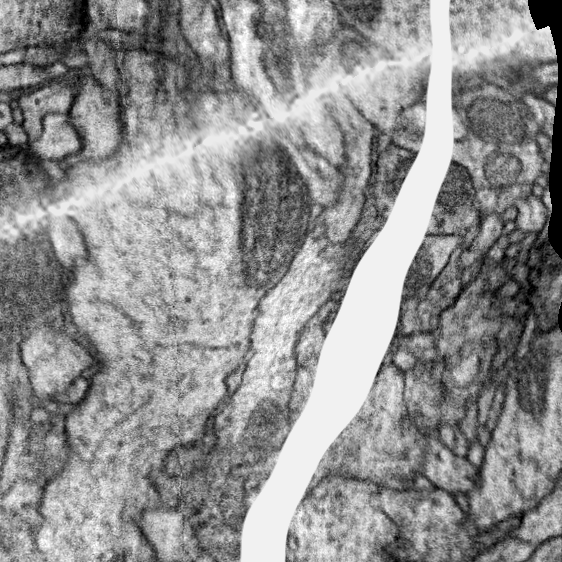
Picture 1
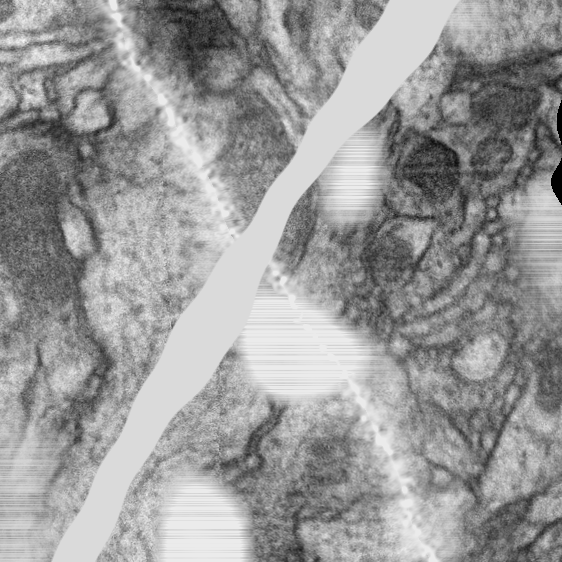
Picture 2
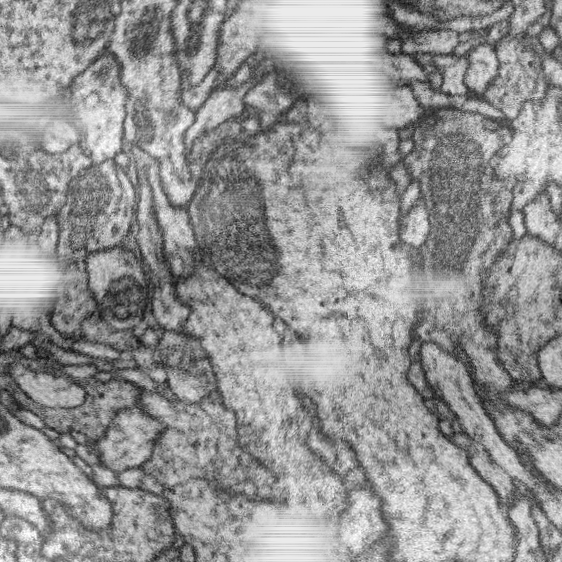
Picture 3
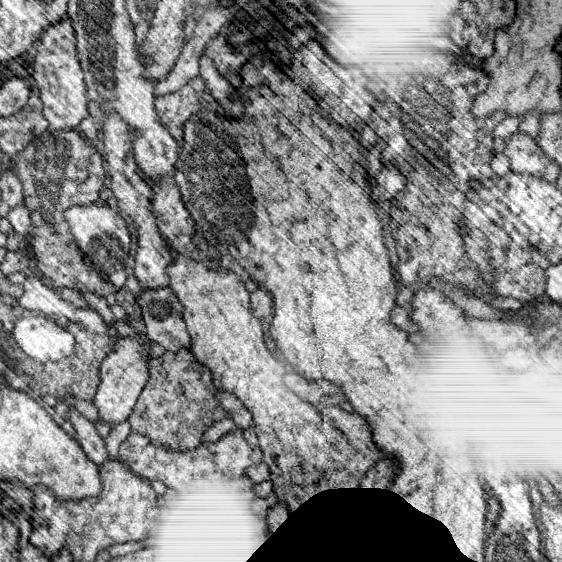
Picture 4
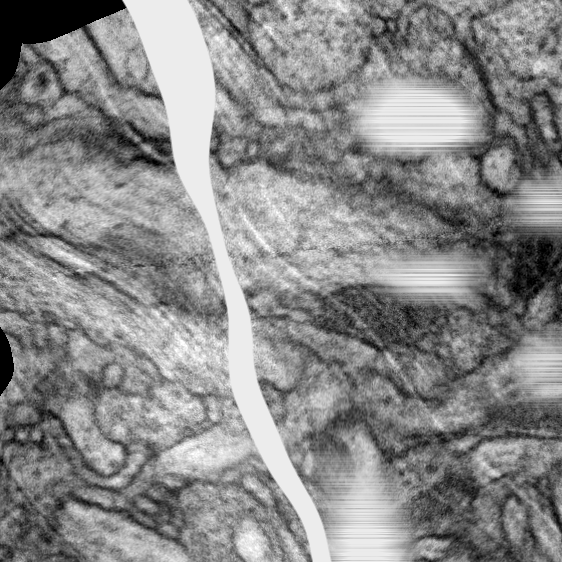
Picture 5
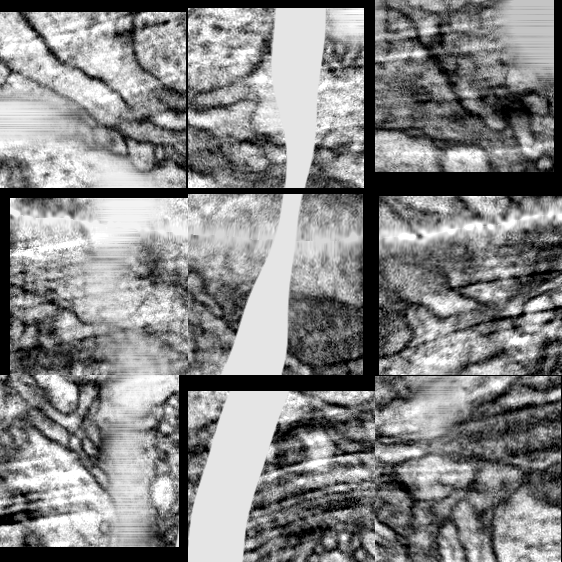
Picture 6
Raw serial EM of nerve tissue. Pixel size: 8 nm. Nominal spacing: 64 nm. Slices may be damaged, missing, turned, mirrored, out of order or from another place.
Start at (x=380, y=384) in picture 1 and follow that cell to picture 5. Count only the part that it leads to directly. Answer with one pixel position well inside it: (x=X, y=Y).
(x=142, y=423)

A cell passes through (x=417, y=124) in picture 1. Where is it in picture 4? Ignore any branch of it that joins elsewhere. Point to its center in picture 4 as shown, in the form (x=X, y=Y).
(x=12, y=97)

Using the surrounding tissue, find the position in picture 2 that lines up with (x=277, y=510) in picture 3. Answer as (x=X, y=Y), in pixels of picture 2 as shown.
(x=298, y=523)

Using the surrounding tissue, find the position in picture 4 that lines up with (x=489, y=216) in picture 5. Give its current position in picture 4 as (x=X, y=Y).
(x=304, y=65)

